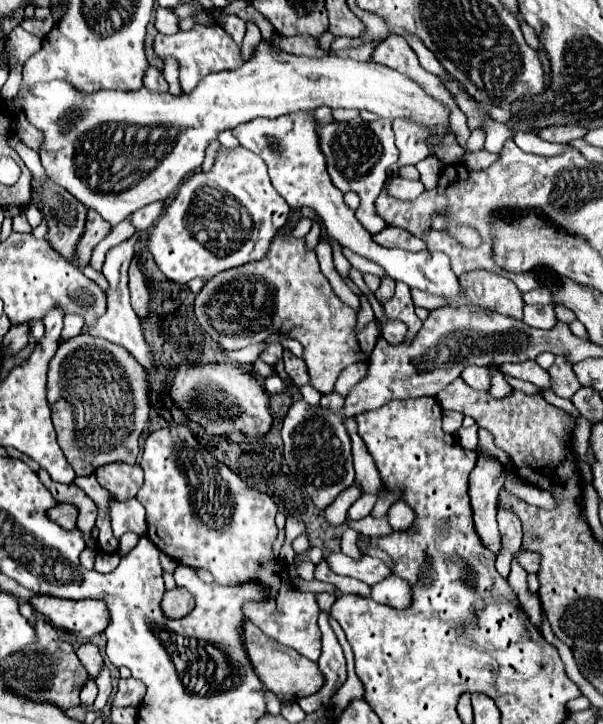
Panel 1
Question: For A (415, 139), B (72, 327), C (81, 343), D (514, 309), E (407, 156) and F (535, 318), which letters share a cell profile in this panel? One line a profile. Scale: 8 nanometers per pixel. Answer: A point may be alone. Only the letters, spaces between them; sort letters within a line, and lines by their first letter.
A E
B
C
D
F

